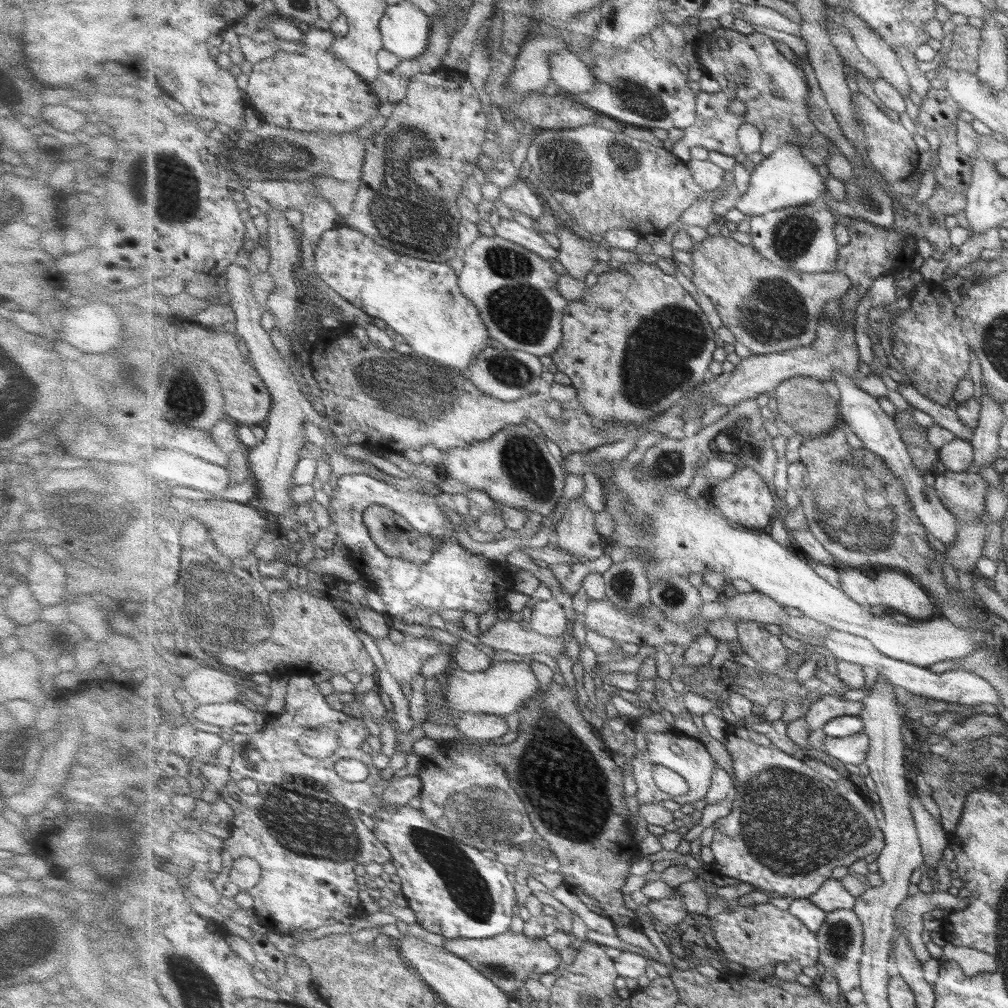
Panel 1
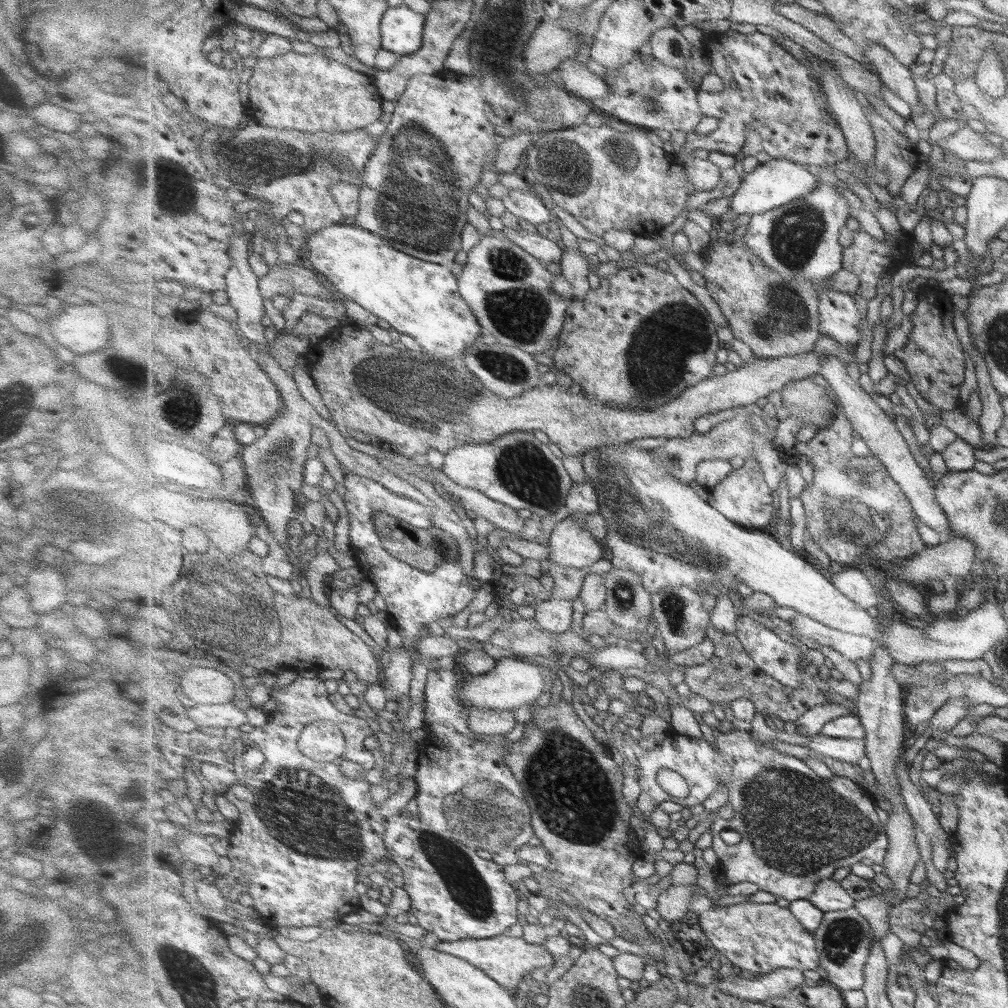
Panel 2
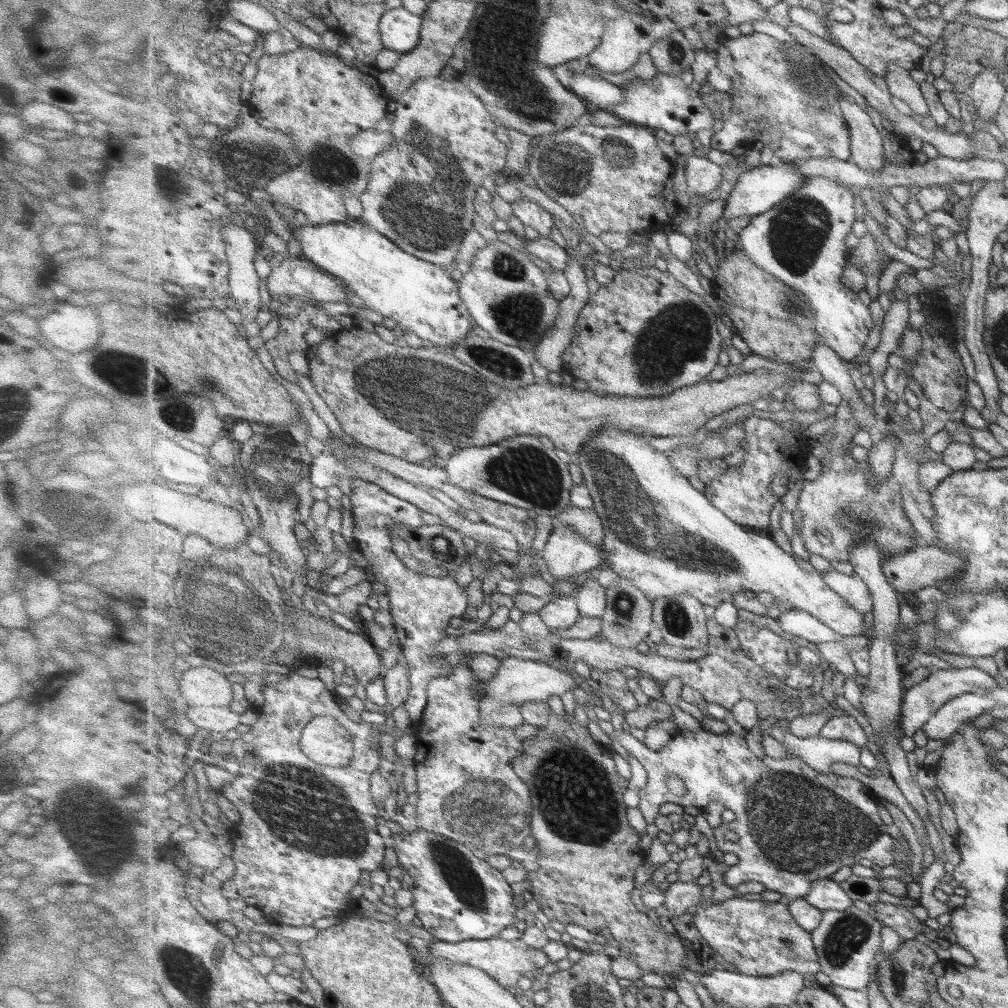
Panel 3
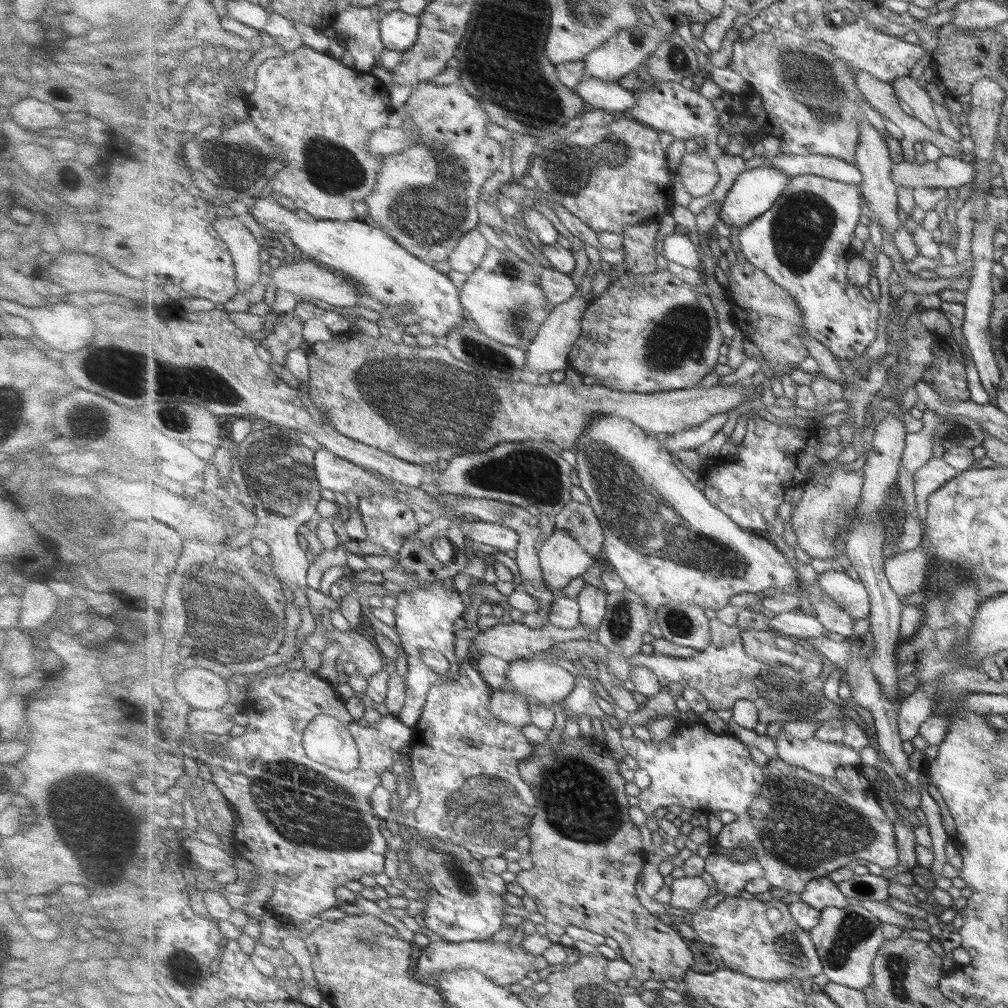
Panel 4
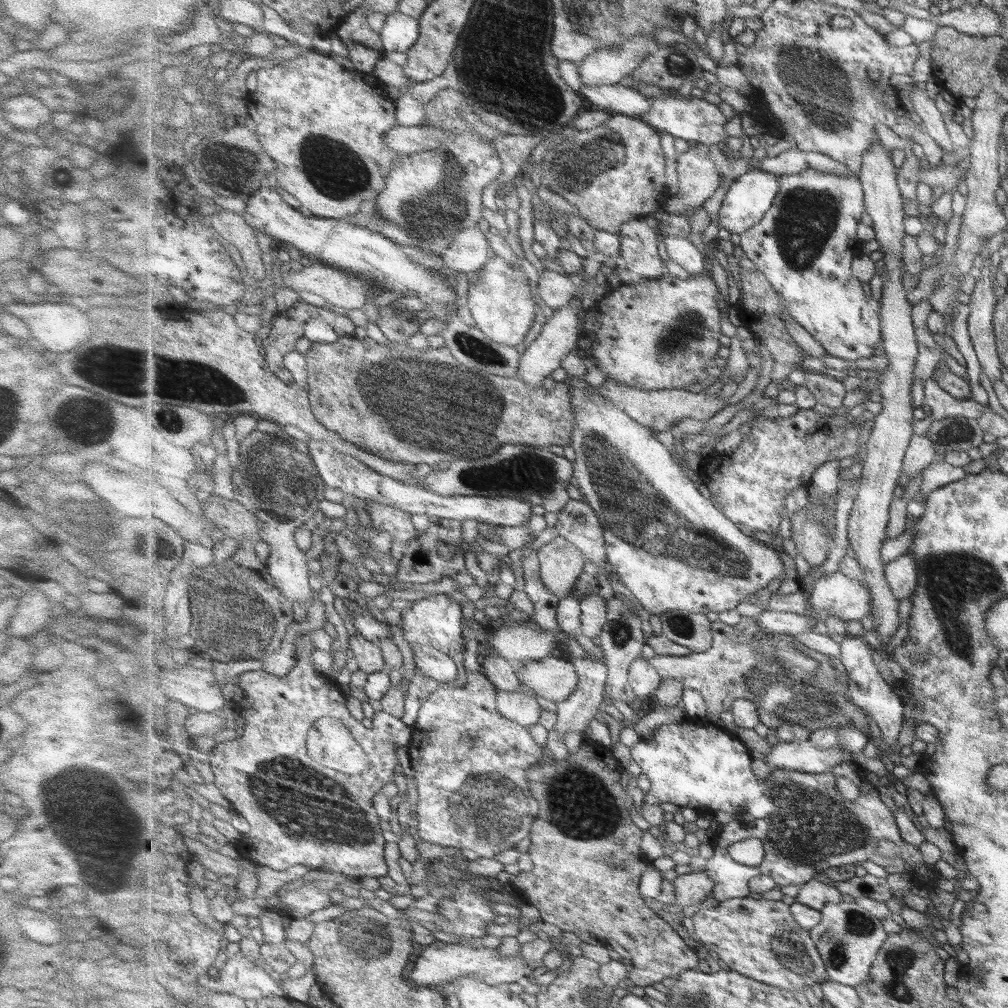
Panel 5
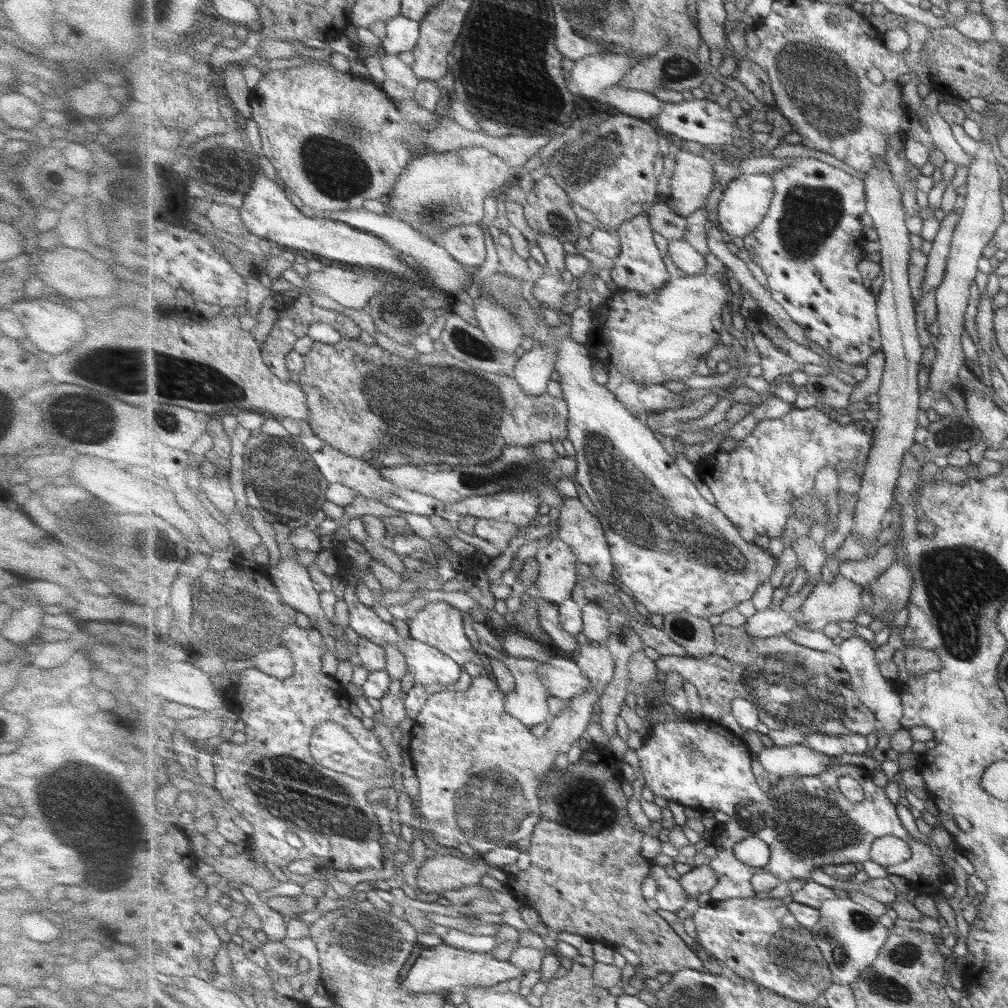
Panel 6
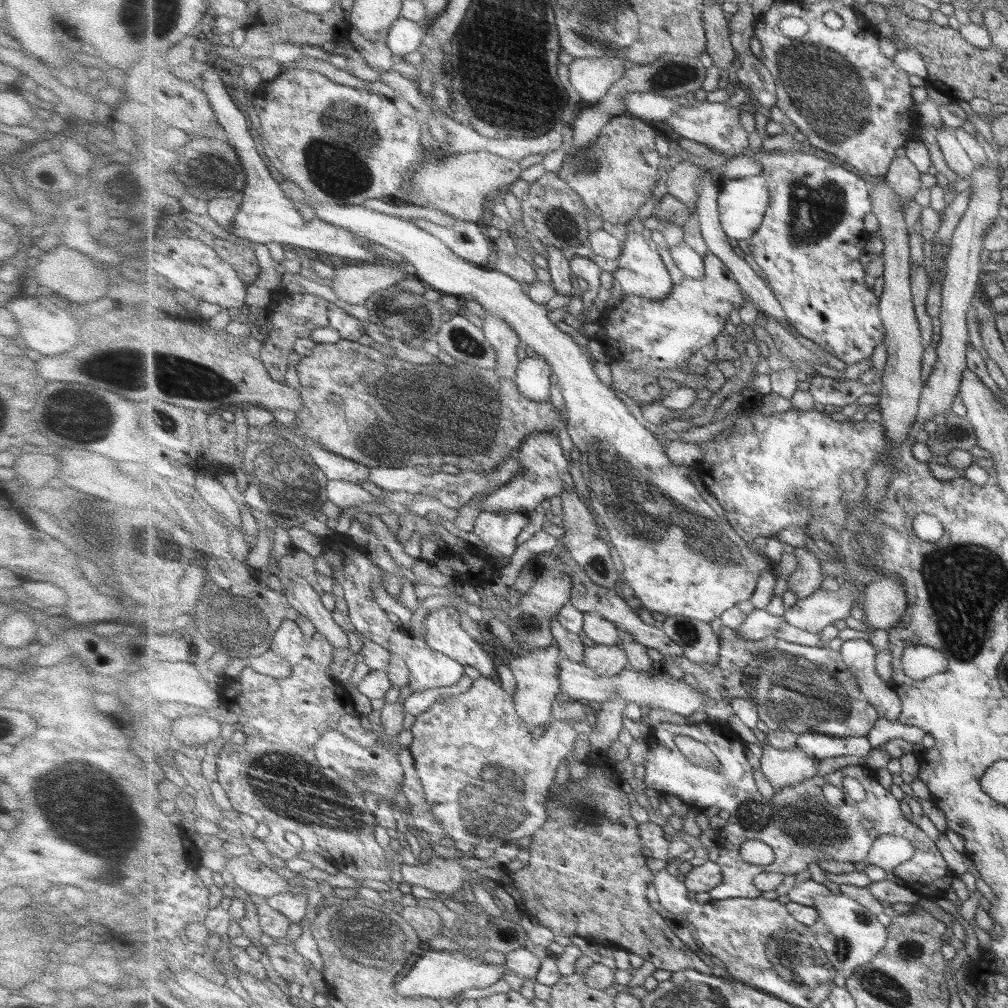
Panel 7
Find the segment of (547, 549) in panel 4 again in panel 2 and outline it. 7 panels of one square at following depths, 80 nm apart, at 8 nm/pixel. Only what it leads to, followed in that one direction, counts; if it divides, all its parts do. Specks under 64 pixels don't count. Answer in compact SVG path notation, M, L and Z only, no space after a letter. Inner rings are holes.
M575 512L557 522L549 535L549 560L563 568L589 568L608 551L584 525L588 513Z

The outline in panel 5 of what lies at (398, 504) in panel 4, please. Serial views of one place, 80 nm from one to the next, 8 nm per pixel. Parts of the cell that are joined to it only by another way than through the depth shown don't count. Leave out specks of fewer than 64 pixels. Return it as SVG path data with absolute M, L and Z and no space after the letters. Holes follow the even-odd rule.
M373 501L367 503L370 504L370 507L367 507L367 512L373 519L373 535L378 532L388 532L391 542L399 544L407 544L410 540L420 536L411 513L390 504L379 504Z

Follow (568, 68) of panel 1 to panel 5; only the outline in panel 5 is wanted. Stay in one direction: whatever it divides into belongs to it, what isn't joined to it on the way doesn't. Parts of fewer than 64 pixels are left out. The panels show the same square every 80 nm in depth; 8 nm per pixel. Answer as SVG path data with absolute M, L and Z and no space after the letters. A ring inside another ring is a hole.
M623 83L583 86L579 93L592 104L617 115L641 118L652 107L650 98Z

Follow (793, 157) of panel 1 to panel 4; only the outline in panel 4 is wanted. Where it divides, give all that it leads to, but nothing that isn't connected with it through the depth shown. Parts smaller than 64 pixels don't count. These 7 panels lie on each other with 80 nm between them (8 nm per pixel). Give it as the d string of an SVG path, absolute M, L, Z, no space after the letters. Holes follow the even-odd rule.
M768 166L749 169L738 176L727 198L721 202L720 218L729 227L734 226L742 231L749 226L755 219L763 216L765 212L771 210L777 199L782 195L788 182L792 179L777 168Z

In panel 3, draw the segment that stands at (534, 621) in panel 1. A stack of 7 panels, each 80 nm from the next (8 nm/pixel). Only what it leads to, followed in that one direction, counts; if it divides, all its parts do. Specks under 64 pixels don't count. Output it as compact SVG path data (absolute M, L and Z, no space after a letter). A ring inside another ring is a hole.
M577 596L555 597L539 611L544 624L550 630L567 630L580 620Z

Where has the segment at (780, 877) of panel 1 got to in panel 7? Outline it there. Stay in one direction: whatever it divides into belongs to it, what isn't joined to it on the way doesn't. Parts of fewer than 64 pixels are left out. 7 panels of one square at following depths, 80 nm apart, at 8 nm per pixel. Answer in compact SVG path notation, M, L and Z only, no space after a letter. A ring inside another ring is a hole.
M689 721L684 725L662 722L653 724L653 729L649 739L650 755L645 766L648 792L673 794L688 806L700 810L716 806L730 813L730 819L718 831L719 837L715 840L720 849L716 864L719 864L724 881L708 893L714 900L761 897L763 891L755 886L754 881L763 872L795 876L808 870L809 864L817 864L819 860L849 862L860 867L865 864L875 841L885 834L906 837L914 845L913 859L897 866L894 873L915 892L925 893L931 898L939 897L959 877L948 868L938 845L918 824L903 816L899 799L879 780L879 772L869 766L847 765L833 773L817 775L797 786L775 791L771 798L763 797L755 786L754 769L747 760L745 744L741 746L741 742L737 742L735 738L719 734L713 726L704 722ZM677 736L690 736L708 744L721 763L720 770L693 764L676 745ZM847 776L858 780L864 787L866 797L859 802L846 797L843 806L832 806L823 796L823 786L832 784L841 789L843 778ZM867 820L873 824L871 829L865 827ZM749 840L761 840L769 844L773 848L775 861L768 866L755 866L745 862L739 849Z

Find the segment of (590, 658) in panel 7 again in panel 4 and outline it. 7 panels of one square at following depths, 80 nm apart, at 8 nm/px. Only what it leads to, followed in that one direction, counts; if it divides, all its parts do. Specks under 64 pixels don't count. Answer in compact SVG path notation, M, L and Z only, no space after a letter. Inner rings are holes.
M463 662L460 668L460 676L456 681L451 680L443 684L436 684L429 691L429 696L424 706L424 714L413 728L413 741L410 742L412 774L420 796L419 805L414 811L417 821L415 829L418 831L418 835L427 841L439 839L439 841L454 843L469 849L475 858L478 858L481 862L484 858L502 857L505 850L515 849L515 844L519 844L519 840L527 840L527 837L531 836L531 824L538 811L538 800L534 789L522 779L522 774L520 773L520 762L527 760L533 754L533 743L529 742L529 738L523 736L520 726L507 724L507 721L499 720L499 717L496 717L490 711L493 694L493 688L483 678L483 675L478 670L475 670L475 666L471 666L471 663ZM579 672L577 683L574 685L574 691L561 704L566 719L571 718L571 716L574 716L576 719L581 718L581 716L591 716L591 718L602 718L604 720L607 718L607 714L597 704L597 690L595 690L595 682L597 680L595 675L592 676L590 673L589 675L587 673L583 675L583 673Z

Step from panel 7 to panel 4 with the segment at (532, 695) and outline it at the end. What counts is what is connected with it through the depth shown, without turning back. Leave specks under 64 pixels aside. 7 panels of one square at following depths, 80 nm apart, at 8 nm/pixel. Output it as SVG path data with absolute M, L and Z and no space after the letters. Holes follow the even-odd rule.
M494 690L490 711L499 717L499 720L507 721L507 724L520 727L532 724L530 700L513 696L509 692Z

